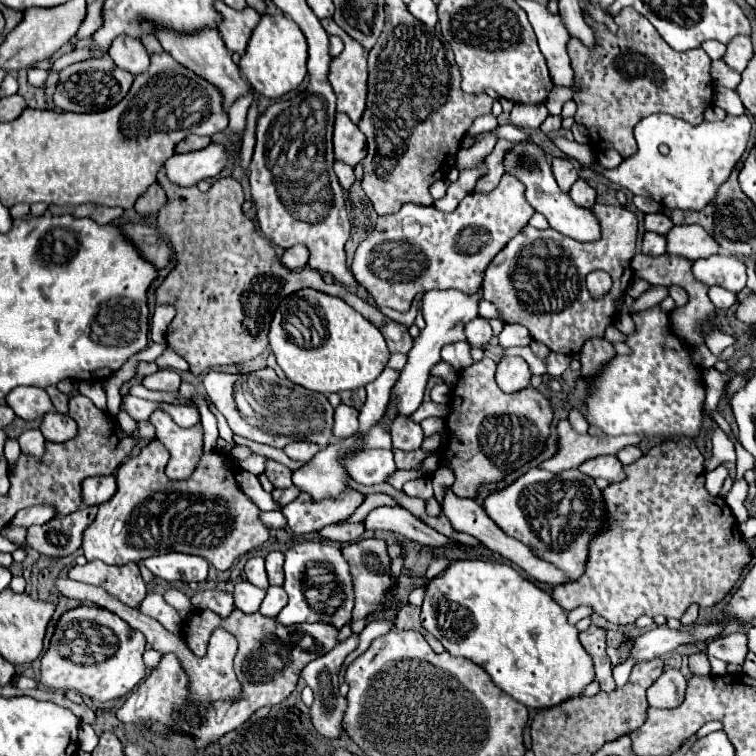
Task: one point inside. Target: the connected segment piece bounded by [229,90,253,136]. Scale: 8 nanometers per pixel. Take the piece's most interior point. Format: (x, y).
(238, 112)

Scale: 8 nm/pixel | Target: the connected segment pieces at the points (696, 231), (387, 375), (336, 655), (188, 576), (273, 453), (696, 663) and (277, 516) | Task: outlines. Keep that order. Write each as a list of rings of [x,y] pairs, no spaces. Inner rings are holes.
[[[673,226],[667,234],[667,252],[695,262],[717,254],[719,246],[701,226]]]
[[[385,368],[373,382],[367,386],[367,400],[359,412],[359,436],[363,438],[369,428],[373,428],[385,414],[389,404],[389,394],[395,382],[399,380],[399,370]]]
[[[353,634],[353,636],[349,636],[345,642],[337,644],[331,652],[327,652],[327,654],[315,658],[313,662],[309,662],[309,664],[303,668],[303,672],[301,672],[301,678],[307,682],[307,686],[311,686],[313,696],[315,696],[313,704],[309,706],[313,728],[315,728],[321,736],[325,736],[325,738],[339,738],[339,736],[343,734],[343,714],[345,714],[345,710],[347,710],[347,698],[339,694],[339,670],[341,670],[341,664],[343,664],[343,660],[345,660],[345,656],[347,656],[349,652],[353,652],[353,650],[357,648],[357,644],[359,644],[359,636]]]
[[[163,554],[145,560],[145,566],[161,580],[167,582],[203,582],[209,564],[203,558],[189,554]]]
[[[238,435],[233,436],[233,440],[236,445],[244,445],[251,449],[252,452],[261,454],[267,458],[272,458],[288,468],[292,471],[296,471],[301,468],[305,463],[294,461],[290,459],[282,449],[273,448],[269,445],[259,444],[257,442],[251,441],[249,439],[243,438]]]
[[[703,652],[691,654],[691,656],[689,656],[689,668],[691,668],[693,674],[707,676],[707,674],[709,674],[709,660],[707,660],[707,654],[703,654]]]
[[[261,512],[261,520],[269,526],[269,528],[275,528],[275,530],[283,530],[287,526],[287,520],[281,512]]]

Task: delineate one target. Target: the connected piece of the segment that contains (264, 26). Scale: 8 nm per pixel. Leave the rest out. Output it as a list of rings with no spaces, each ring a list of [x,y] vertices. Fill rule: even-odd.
[[[265,14],[251,34],[249,50],[241,56],[239,68],[241,76],[255,88],[255,92],[275,100],[303,82],[307,76],[307,56],[307,40],[301,28],[285,14]]]

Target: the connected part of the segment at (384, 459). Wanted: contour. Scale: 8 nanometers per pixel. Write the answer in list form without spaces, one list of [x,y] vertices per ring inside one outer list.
[[[363,448],[353,450],[341,458],[341,466],[347,474],[357,480],[359,484],[381,484],[387,480],[389,474],[395,472],[393,452],[391,450],[371,450]]]

